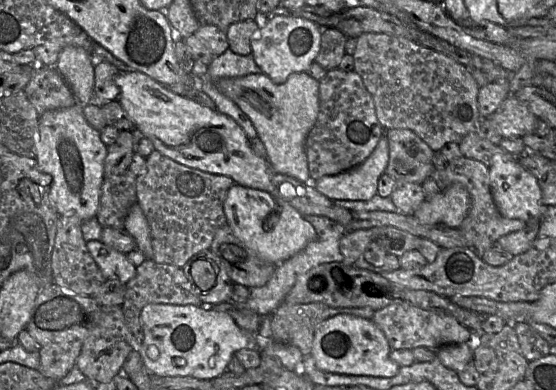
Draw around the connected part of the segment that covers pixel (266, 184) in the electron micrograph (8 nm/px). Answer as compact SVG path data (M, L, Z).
M137 71L119 72L114 82L119 88L117 101L134 124L134 128L140 130L151 140L155 150L179 164L212 174L225 175L236 184L270 192L275 197L279 197L279 189L272 184L274 171L268 160L253 152L249 139L234 120L216 109L211 110L193 100L173 93L169 87L165 87Z

